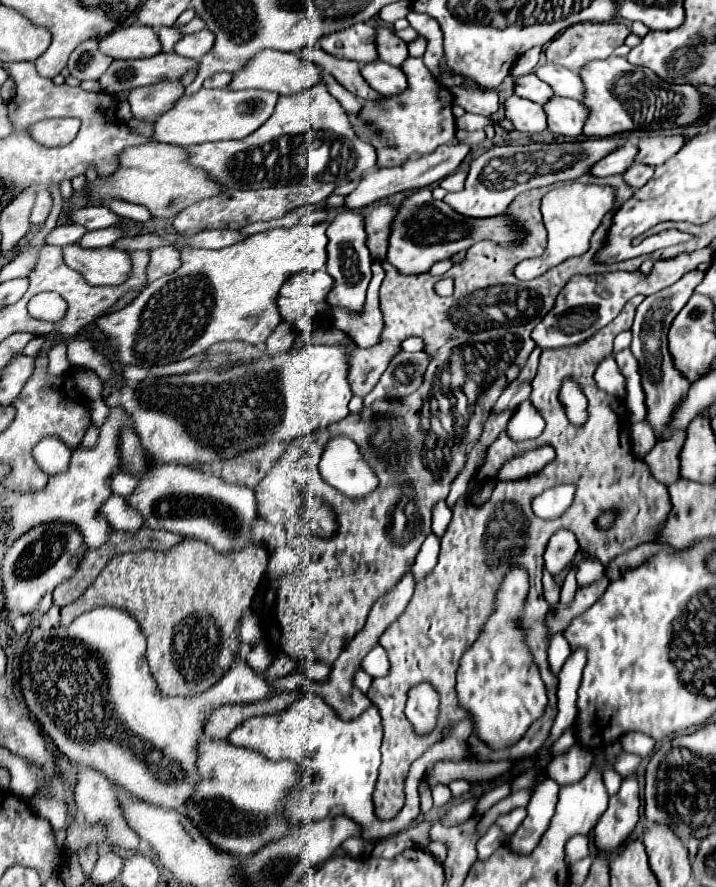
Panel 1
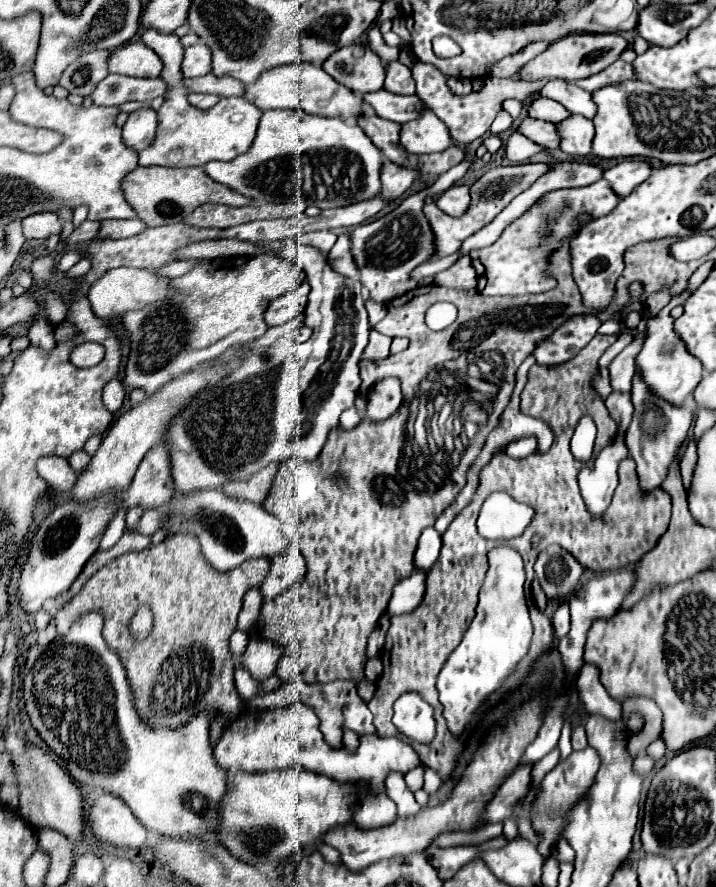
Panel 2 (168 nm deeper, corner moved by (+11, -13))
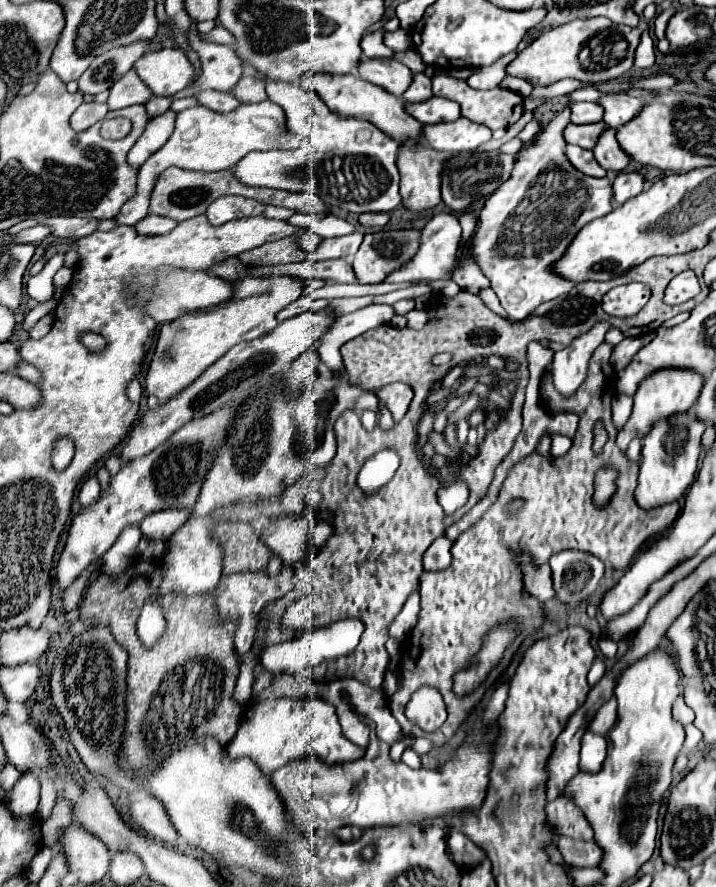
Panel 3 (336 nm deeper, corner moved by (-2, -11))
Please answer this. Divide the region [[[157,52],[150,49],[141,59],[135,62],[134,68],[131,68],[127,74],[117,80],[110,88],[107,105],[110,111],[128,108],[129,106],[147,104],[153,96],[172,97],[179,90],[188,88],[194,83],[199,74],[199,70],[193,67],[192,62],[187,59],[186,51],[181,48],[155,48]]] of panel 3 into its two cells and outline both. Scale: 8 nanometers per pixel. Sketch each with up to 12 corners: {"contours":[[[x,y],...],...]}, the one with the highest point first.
{"contours":[[[179,47],[147,51],[134,65],[155,97],[172,97],[199,70]],[[134,67],[110,88],[110,111],[147,104],[152,90]]]}

